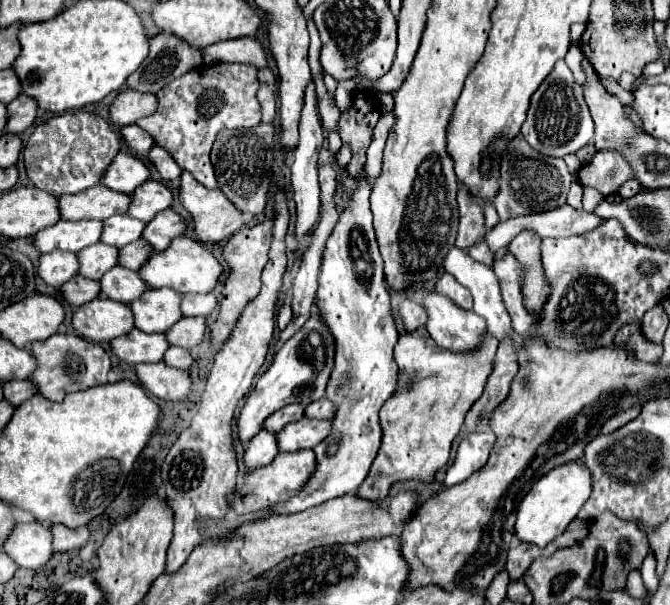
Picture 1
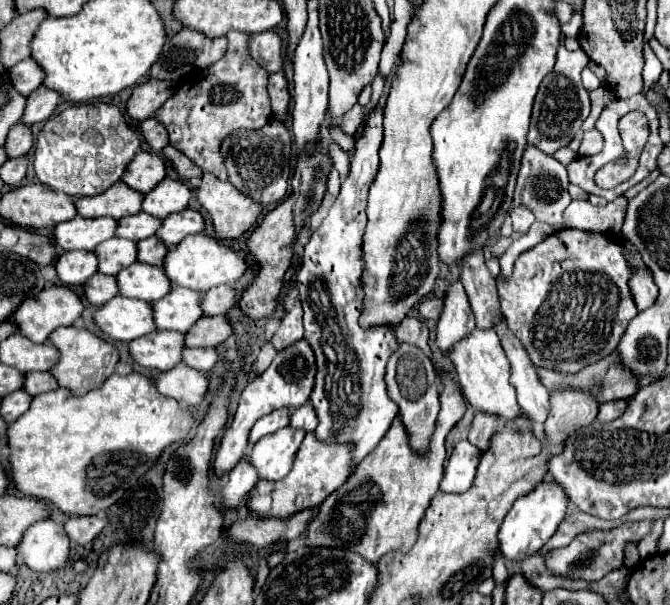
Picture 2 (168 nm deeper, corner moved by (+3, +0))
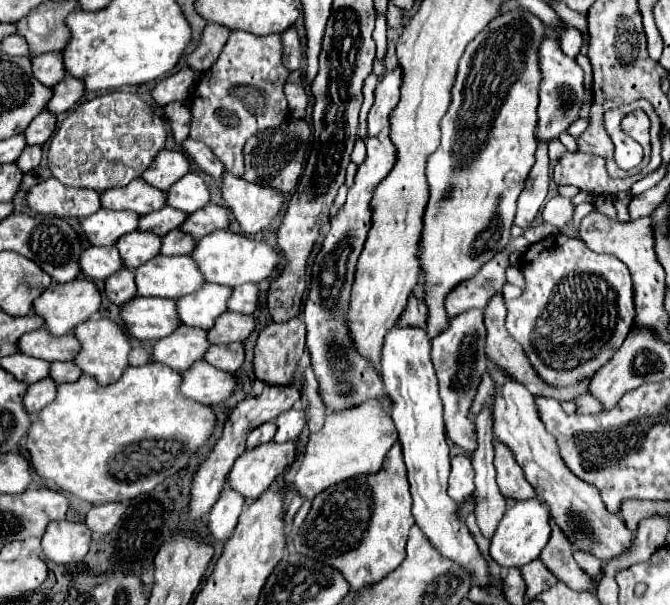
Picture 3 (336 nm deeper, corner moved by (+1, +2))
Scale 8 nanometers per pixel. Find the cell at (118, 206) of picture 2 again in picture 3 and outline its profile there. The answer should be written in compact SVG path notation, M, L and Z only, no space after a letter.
M134 178L128 186L102 192L100 204L106 210L132 210L142 216L166 206L166 194L142 178Z

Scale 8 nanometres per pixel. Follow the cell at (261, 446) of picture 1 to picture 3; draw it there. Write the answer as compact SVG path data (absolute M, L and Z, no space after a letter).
M224 488L218 502L212 506L208 516L208 528L214 538L228 538L232 530L238 524L238 516L246 504L246 498L242 498L240 492L234 492L232 488Z

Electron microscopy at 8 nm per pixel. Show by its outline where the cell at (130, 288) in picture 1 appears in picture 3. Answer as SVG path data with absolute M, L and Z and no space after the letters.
M158 254L136 268L136 288L140 296L178 298L198 290L202 282L202 274L190 256Z

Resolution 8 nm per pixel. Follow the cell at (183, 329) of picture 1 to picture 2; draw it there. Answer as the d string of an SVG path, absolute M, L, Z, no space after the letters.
M204 316L186 334L186 346L190 346L190 348L218 346L228 336L232 336L232 332L234 332L234 328L226 316Z

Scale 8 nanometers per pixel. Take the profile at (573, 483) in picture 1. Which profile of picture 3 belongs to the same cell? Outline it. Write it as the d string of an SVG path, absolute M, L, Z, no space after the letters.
M540 498L520 500L510 510L506 510L502 522L496 528L494 538L490 540L490 556L502 568L522 568L524 564L536 560L550 538L550 508Z

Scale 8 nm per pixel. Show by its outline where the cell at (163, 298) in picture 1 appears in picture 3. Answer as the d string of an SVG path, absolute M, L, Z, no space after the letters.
M204 282L190 296L182 296L176 300L180 324L192 328L212 328L214 320L226 312L226 300L230 298L230 288L220 284Z

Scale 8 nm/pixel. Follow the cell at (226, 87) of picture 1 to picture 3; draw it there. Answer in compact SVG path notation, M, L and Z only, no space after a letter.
M232 30L218 60L200 76L200 82L196 82L196 88L192 92L190 138L206 144L214 152L214 156L224 164L226 172L230 172L234 176L242 176L242 172L244 172L242 148L244 148L246 140L254 132L258 132L262 128L274 128L274 126L282 124L282 120L288 118L288 104L286 104L286 96L282 92L282 84L288 76L288 70L282 66L280 56L282 56L282 48L280 48L278 34L256 36L252 32Z

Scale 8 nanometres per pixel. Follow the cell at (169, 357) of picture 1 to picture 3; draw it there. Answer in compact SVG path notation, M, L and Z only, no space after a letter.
M232 342L232 344L218 344L210 346L204 354L204 360L212 364L218 370L224 372L236 372L242 362L244 362L244 348L242 342Z

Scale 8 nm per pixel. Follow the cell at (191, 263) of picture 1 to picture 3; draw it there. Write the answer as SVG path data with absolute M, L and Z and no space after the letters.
M216 230L216 232L200 238L192 250L192 258L206 282L208 280L234 280L236 282L236 284L214 282L214 284L224 284L228 288L234 288L234 286L246 284L246 282L256 284L256 282L268 278L278 264L278 252L272 246L268 246L264 242L248 240L242 234L232 234L230 230Z

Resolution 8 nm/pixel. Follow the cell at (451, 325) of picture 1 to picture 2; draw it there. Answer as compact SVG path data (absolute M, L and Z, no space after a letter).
M476 328L470 336L454 346L454 350L450 352L450 360L456 366L458 382L464 388L466 400L472 404L472 408L476 408L476 412L496 414L498 418L502 418L502 422L512 422L524 414L516 402L516 388L510 382L508 358L494 330Z

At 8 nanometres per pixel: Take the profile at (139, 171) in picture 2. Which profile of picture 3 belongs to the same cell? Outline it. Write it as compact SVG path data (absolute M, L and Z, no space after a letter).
M160 150L152 164L142 172L142 180L158 190L168 190L178 178L182 178L190 170L190 162L182 152L176 150Z

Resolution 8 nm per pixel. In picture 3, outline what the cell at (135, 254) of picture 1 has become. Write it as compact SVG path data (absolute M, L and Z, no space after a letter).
M170 230L166 236L162 236L162 248L160 254L164 256L184 256L194 250L194 238L186 236L180 230Z

